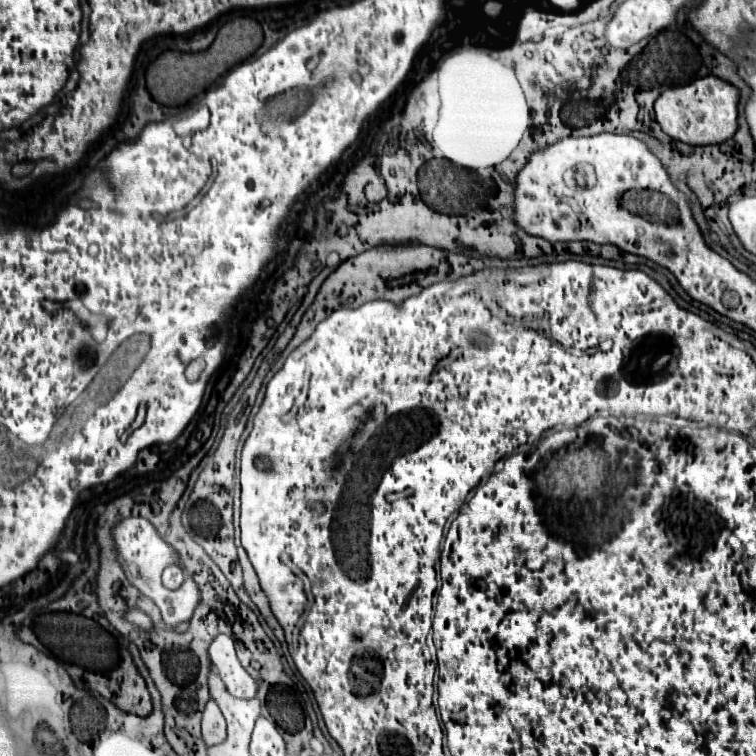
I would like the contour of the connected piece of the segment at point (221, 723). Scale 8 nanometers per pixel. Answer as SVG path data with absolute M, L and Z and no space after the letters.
M213 699L205 705L201 735L203 735L203 741L207 747L213 747L213 745L221 743L221 739L225 739L225 717L221 715L221 711Z

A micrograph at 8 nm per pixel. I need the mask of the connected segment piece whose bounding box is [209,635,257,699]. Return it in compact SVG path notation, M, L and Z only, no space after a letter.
M217 635L213 639L209 645L209 657L233 697L253 699L257 695L257 683L237 661L233 639L229 635Z

